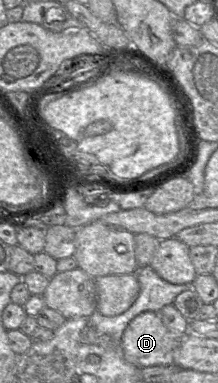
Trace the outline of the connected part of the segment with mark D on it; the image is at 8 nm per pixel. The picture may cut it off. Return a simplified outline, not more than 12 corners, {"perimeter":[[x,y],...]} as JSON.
{"perimeter":[[158,313],[130,321],[122,336],[126,361],[173,365],[181,336]]}

